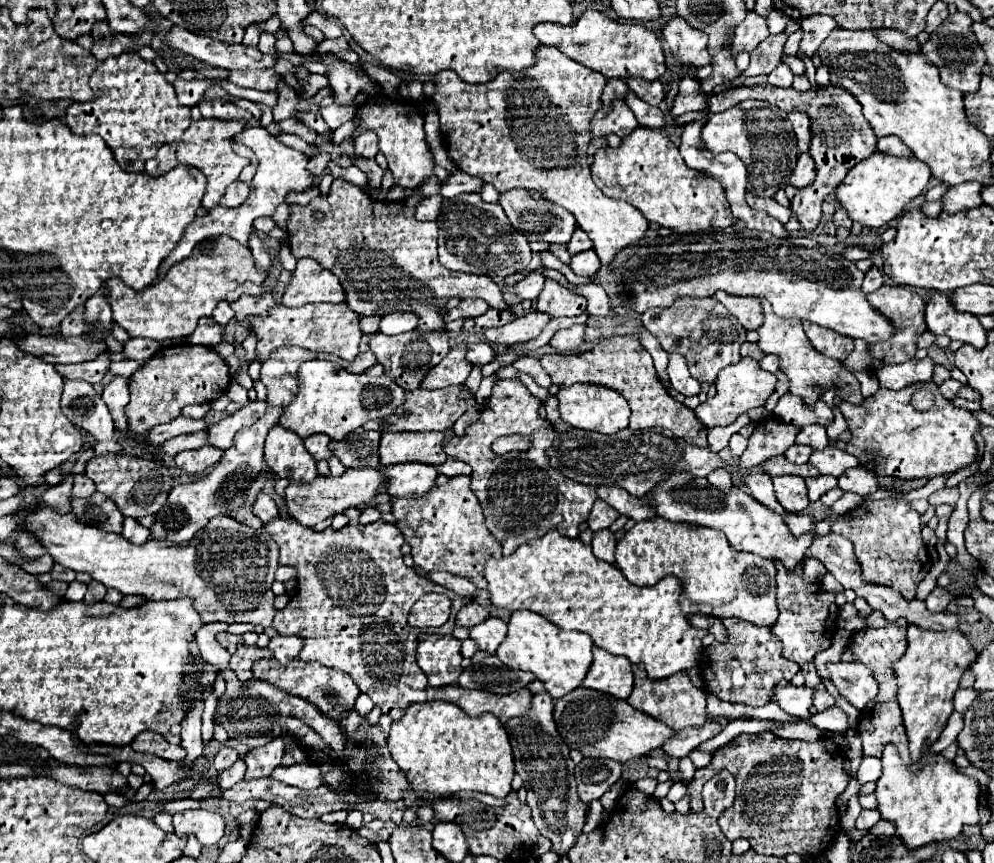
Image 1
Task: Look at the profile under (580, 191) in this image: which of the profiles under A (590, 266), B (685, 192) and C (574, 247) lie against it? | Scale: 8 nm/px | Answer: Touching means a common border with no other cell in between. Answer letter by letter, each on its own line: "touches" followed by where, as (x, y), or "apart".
A: touches (597, 256)
B: touches (616, 199)
C: touches (587, 235)

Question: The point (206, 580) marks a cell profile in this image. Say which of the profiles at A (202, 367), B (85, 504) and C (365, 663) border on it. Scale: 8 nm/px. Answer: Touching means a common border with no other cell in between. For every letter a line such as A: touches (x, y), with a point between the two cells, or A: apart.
A: apart
B: touches (91, 525)
C: touches (275, 542)

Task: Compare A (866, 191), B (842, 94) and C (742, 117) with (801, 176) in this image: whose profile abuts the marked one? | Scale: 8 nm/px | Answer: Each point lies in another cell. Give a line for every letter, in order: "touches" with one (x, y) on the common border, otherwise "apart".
A: apart
B: touches (814, 171)
C: touches (793, 168)

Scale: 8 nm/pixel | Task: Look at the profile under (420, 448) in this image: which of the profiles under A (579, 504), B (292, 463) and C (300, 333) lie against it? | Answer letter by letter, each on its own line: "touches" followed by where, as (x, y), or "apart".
A: touches (444, 450)
B: apart
C: apart

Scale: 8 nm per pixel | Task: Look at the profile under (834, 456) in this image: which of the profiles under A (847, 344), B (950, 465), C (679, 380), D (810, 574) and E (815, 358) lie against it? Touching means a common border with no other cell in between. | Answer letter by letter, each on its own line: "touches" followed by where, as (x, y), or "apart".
A: apart
B: touches (854, 455)
C: apart
D: apart
E: apart

